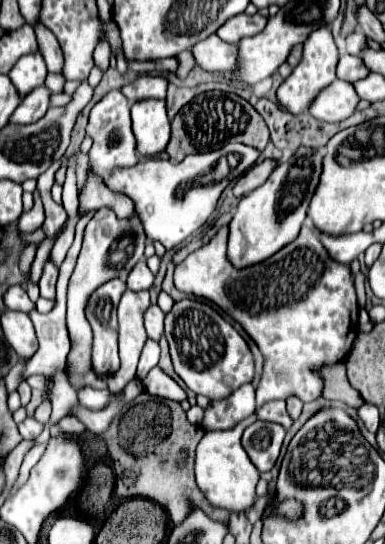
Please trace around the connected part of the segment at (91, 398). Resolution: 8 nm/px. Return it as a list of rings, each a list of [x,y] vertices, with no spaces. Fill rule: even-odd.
[[[86,386],[86,388],[78,390],[78,400],[80,400],[80,404],[86,406],[86,408],[90,408],[90,410],[102,410],[102,408],[108,404],[110,396],[112,396],[112,394],[110,394],[108,388],[106,388],[106,390],[96,390],[96,388]]]

